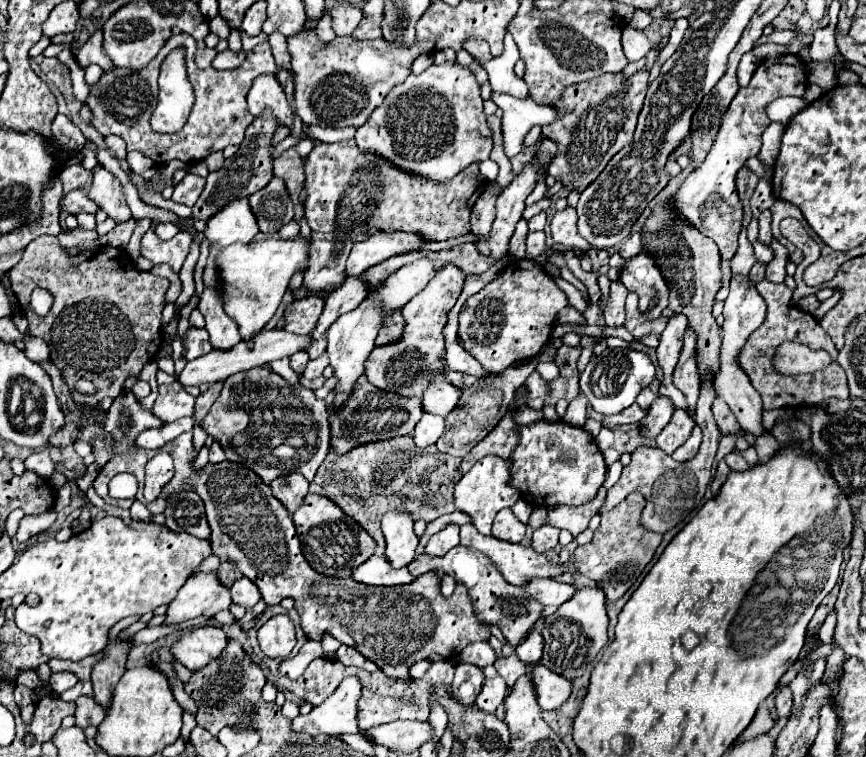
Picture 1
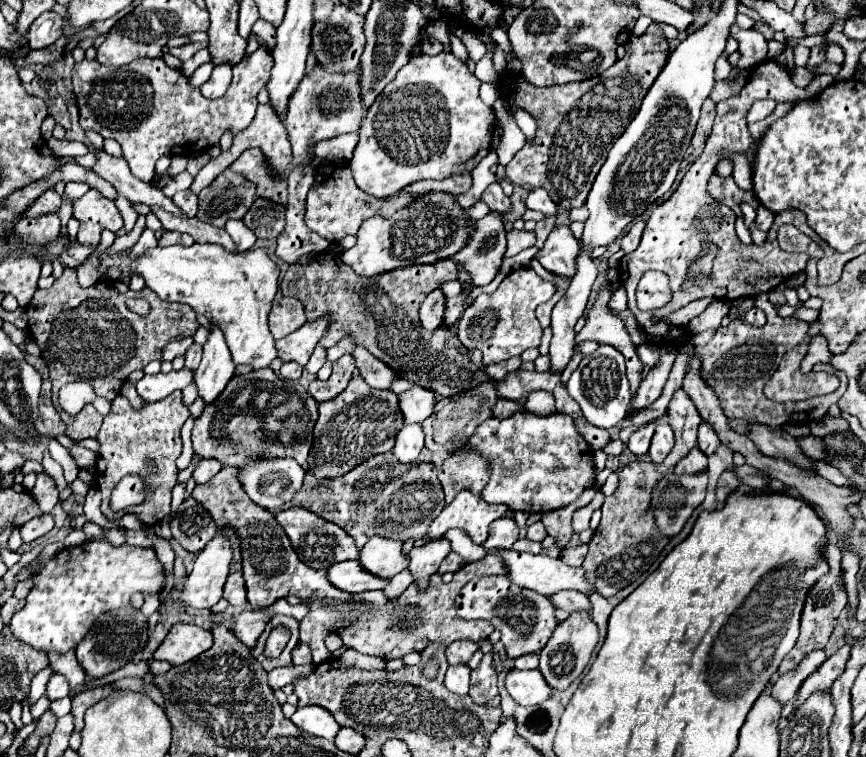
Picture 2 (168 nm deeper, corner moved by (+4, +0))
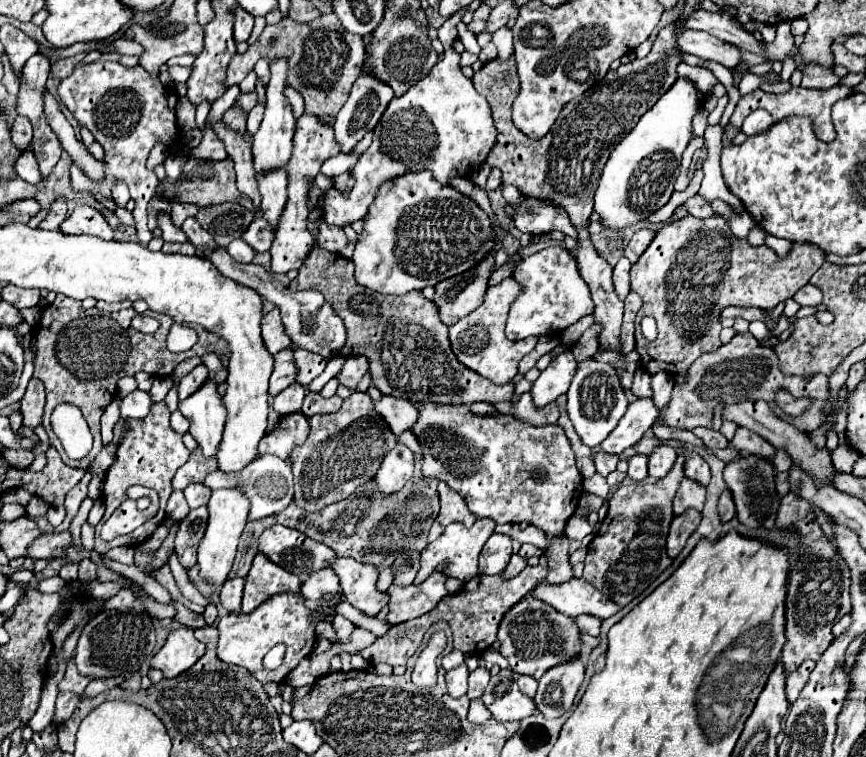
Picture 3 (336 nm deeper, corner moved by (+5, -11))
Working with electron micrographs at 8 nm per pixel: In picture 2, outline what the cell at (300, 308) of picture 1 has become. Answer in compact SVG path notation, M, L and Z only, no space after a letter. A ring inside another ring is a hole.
M281 298L281 300L273 302L273 308L269 312L269 330L275 340L301 328L305 322L307 322L305 308L299 300Z

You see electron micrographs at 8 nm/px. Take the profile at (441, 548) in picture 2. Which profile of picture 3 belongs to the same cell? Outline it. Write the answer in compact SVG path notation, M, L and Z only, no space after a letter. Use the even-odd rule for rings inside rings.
M434 571L430 573L430 577L426 581L422 581L420 585L410 585L410 587L398 587L398 585L390 585L388 595L390 595L390 603L388 603L388 623L402 623L408 619L416 619L424 613L428 613L430 609L434 609L438 605L438 601L442 597L446 597L446 589L444 589L444 573Z

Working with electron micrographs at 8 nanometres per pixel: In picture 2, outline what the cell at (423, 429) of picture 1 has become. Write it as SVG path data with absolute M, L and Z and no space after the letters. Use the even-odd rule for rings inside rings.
M409 424L403 426L403 430L397 434L393 454L401 464L411 464L417 460L421 448L423 448L423 428L419 428L419 424Z

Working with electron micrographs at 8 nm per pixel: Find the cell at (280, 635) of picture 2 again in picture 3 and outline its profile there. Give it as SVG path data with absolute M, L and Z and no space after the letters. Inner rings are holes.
M280 593L262 603L262 607L254 609L252 613L228 613L218 623L220 641L218 641L218 657L230 665L246 667L260 683L270 681L284 681L288 671L294 669L302 657L312 653L314 647L314 623L310 621L310 611L304 607L302 595L296 593ZM284 643L286 655L278 669L268 671L262 667L262 657L276 645Z

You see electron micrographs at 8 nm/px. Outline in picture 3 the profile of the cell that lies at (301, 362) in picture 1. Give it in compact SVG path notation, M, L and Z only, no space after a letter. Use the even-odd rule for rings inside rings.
M292 383L284 391L280 391L274 397L274 409L278 415L288 415L294 411L300 411L304 399L304 387L300 383Z

